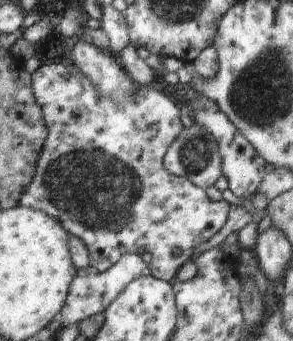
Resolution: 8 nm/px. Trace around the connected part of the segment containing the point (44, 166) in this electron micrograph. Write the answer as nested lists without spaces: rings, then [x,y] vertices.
[[[63,64],[40,66],[31,76],[31,88],[36,103],[40,106],[41,112],[43,113],[47,136],[36,164],[34,177],[22,194],[19,204],[36,211],[47,213],[50,217],[58,220],[70,235],[78,237],[88,250],[88,266],[92,266],[100,273],[111,268],[124,254],[142,255],[143,253],[150,253],[152,258],[147,265],[150,274],[159,280],[172,283],[176,279],[180,267],[188,260],[194,258],[194,249],[196,249],[200,243],[208,241],[210,237],[217,234],[220,229],[222,229],[222,226],[226,223],[231,206],[223,199],[212,201],[207,196],[205,189],[196,187],[186,175],[178,177],[177,175],[168,173],[168,170],[164,169],[164,154],[169,150],[171,143],[175,141],[176,136],[184,127],[180,122],[180,110],[178,107],[170,98],[165,96],[164,93],[156,91],[154,88],[151,88],[151,86],[136,87],[132,98],[123,100],[120,104],[115,104],[110,98],[101,97],[97,93],[95,86],[91,81],[88,81],[88,78],[82,72],[78,71],[77,75],[71,75]]]

